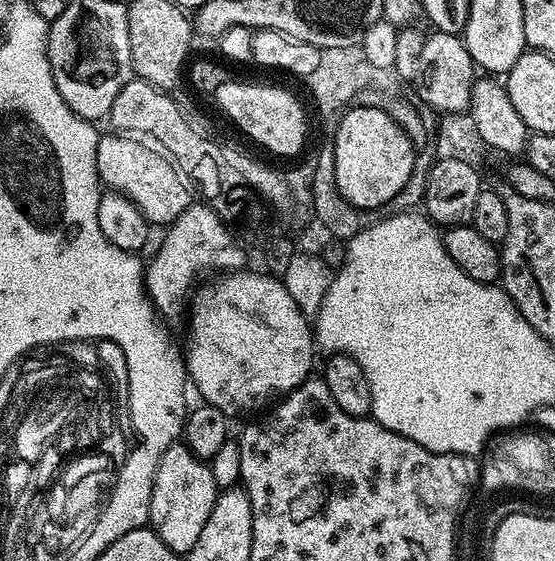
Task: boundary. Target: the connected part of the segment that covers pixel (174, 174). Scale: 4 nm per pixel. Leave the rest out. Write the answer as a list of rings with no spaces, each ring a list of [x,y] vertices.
[[[109,131],[109,134],[98,136],[97,139],[97,177],[102,186],[109,191],[120,191],[133,200],[139,207],[139,211],[144,215],[150,226],[168,227],[173,224],[187,207],[194,204],[195,197],[191,190],[190,182],[179,172],[176,164],[172,160],[160,157],[157,153],[152,153],[145,145],[140,145],[140,140],[129,135],[122,135],[117,131]]]

